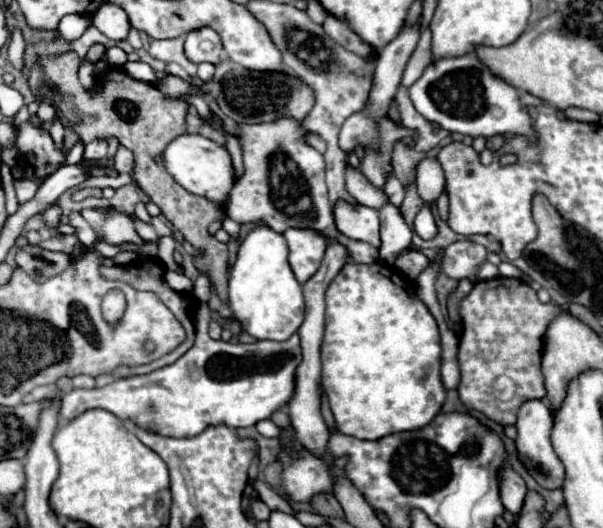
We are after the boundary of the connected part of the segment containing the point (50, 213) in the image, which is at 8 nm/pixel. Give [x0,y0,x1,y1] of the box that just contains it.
[39,203,63,237]

